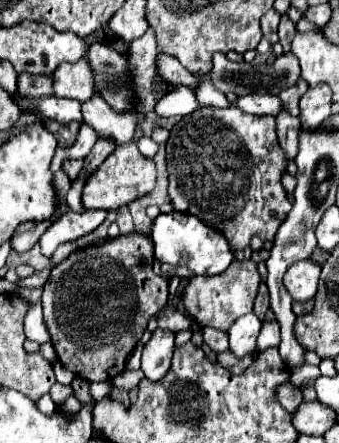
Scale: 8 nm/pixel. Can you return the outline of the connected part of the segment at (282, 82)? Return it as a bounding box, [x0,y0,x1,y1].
[210,53,300,97]

